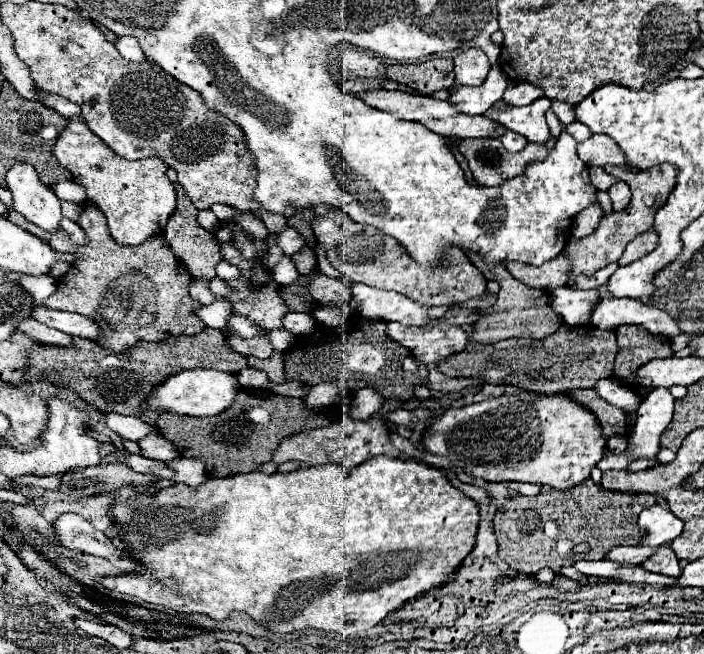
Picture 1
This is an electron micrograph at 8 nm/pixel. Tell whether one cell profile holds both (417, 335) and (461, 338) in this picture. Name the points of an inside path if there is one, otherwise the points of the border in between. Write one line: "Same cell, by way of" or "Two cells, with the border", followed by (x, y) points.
Same cell, by way of (429, 344)

